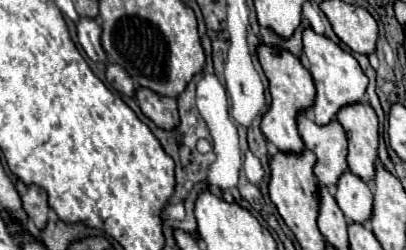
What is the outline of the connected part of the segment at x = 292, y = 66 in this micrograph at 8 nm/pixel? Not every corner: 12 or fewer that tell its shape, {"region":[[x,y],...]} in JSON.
{"region":[[257,46],[271,104],[261,130],[301,152],[295,114],[315,98],[309,70],[285,50]]}

